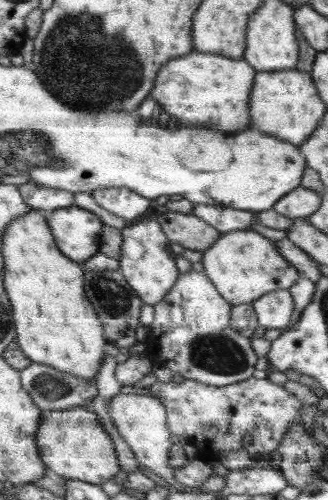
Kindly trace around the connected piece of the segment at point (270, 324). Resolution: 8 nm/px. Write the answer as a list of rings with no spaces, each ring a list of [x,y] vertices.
[[[288,290],[272,291],[251,303],[257,314],[257,323],[266,329],[281,329],[289,326],[296,306]]]

